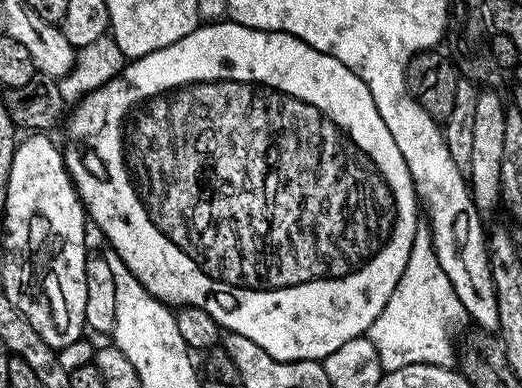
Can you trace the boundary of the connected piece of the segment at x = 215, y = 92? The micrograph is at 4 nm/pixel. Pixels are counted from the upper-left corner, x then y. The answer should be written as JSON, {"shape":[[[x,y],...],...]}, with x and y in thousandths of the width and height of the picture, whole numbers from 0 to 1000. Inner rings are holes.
{"shape":[[[443,49],[387,62],[374,80],[366,80],[366,90],[358,90],[351,101],[343,101],[305,131],[289,131],[282,142],[249,155],[224,196],[213,201],[193,227],[180,232],[153,263],[151,276],[138,284],[136,309],[130,322],[132,387],[126,381],[121,394],[125,433],[130,436],[134,456],[140,459],[140,479],[146,482],[148,505],[155,510],[155,523],[163,531],[169,567],[176,577],[180,570],[193,588],[195,606],[209,619],[207,639],[224,652],[228,668],[236,668],[236,678],[251,698],[251,709],[259,709],[259,719],[266,719],[266,729],[274,729],[274,740],[287,760],[314,778],[316,786],[324,791],[372,786],[375,796],[393,796],[397,812],[404,812],[416,825],[425,851],[456,858],[473,874],[481,874],[481,884],[489,884],[504,905],[511,905],[511,915],[519,915],[531,930],[621,933],[623,920],[634,915],[634,905],[649,905],[649,894],[657,894],[657,884],[665,884],[682,869],[701,866],[711,832],[718,832],[718,822],[734,802],[741,771],[749,771],[749,760],[780,688],[780,668],[787,657],[787,637],[803,577],[803,562],[799,562],[799,549],[803,559],[799,495],[791,487],[791,454],[784,448],[780,420],[772,410],[764,379],[757,379],[757,358],[749,348],[749,338],[741,338],[741,317],[734,317],[734,307],[711,255],[711,235],[695,214],[695,204],[688,204],[688,193],[672,186],[649,152],[603,131],[603,121],[580,111],[554,85],[513,85],[508,75],[466,70]],[[193,291],[201,291],[201,343],[232,343],[232,353],[239,353],[239,343],[247,343],[247,425],[255,425],[255,446],[178,446],[178,425],[193,425],[188,405],[178,405],[178,343],[186,343],[186,332],[193,332],[193,322],[186,322],[186,312],[193,312]],[[331,384],[339,384],[335,399],[389,399],[389,405],[385,410],[354,410],[351,405],[351,410],[335,410],[335,420],[331,420],[328,405],[316,410],[316,399],[328,399]]]}

